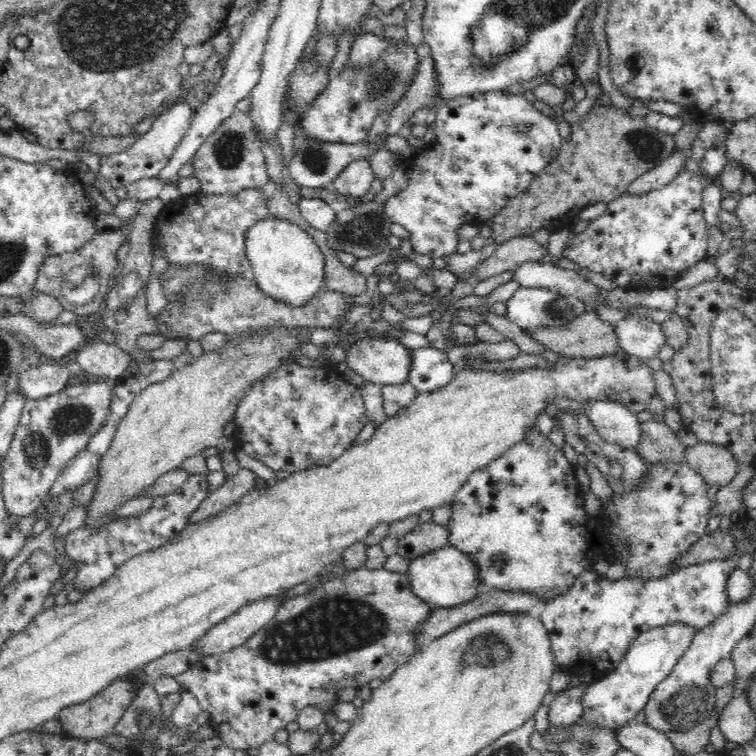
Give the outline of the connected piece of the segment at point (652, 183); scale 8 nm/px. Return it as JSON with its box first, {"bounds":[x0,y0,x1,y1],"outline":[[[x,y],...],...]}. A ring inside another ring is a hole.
{"bounds":[626,147,691,195],"outline":[[[691,147],[674,152],[670,158],[660,163],[660,166],[645,172],[642,176],[633,180],[626,188],[626,194],[642,195],[648,194],[651,190],[656,190],[666,186],[681,170],[685,168],[686,158],[691,157]]]}

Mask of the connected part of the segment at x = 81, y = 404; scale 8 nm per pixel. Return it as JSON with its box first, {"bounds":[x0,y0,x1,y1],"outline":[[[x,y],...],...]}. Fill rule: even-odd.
{"bounds":[2,377,117,518],"outline":[[[106,377],[86,384],[68,385],[56,394],[26,402],[2,460],[2,496],[9,514],[23,518],[40,510],[62,470],[78,453],[86,450],[90,439],[104,426],[117,382]]]}

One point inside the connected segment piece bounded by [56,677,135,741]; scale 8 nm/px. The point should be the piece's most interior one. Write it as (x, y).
(94, 719)

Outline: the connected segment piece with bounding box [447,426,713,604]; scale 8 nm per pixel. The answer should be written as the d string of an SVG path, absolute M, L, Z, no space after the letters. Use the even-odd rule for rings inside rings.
M532 426L530 430L526 430L526 436L522 438L522 442L518 442L518 444L514 444L514 446L511 446L500 458L495 458L493 462L486 466L485 468L482 468L481 470L475 471L468 479L467 482L464 483L464 486L458 490L458 492L454 496L454 500L451 503L452 504L452 518L450 522L447 524L448 527L448 533L450 533L450 536L448 536L448 539L450 539L450 545L454 545L454 547L458 548L458 550L461 550L466 556L470 557L472 561L474 561L474 565L478 567L478 581L480 581L480 588L481 590L486 589L500 589L500 590L510 590L510 591L522 591L526 593L532 593L536 595L536 597L540 597L540 599L544 599L544 604L549 603L553 600L553 598L556 598L559 594L565 593L569 590L570 586L572 586L572 583L574 580L578 578L579 574L582 574L582 572L586 570L590 570L592 568L594 562L594 559L596 556L601 555L602 557L606 558L609 563L611 563L615 556L613 554L615 553L615 544L616 543L624 543L626 547L628 547L628 553L630 553L630 558L628 558L628 564L626 564L626 577L638 577L638 578L660 578L665 577L666 575L669 575L670 573L673 573L674 571L677 571L678 569L682 568L682 566L677 566L677 558L682 554L685 553L690 546L692 546L696 541L699 541L707 532L707 522L709 521L710 516L710 509L712 504L712 496L713 496L713 490L710 488L709 484L704 480L704 478L698 474L698 472L695 472L690 466L687 466L686 463L672 463L672 464L662 464L659 463L658 465L650 465L649 468L649 474L642 480L640 480L640 484L638 484L638 488L634 490L634 492L628 492L628 494L612 494L612 504L610 504L610 508L608 510L602 510L599 512L596 516L590 516L586 511L584 510L584 499L582 491L579 488L578 482L576 480L576 467L572 466L570 462L564 457L564 453L562 452L562 447L554 445L548 437L544 437L544 435L538 433L538 427ZM502 552L505 552L505 554L508 555L508 560L501 566L500 570L494 569L494 566L492 566L492 562L495 561L496 556L498 554L502 554Z

